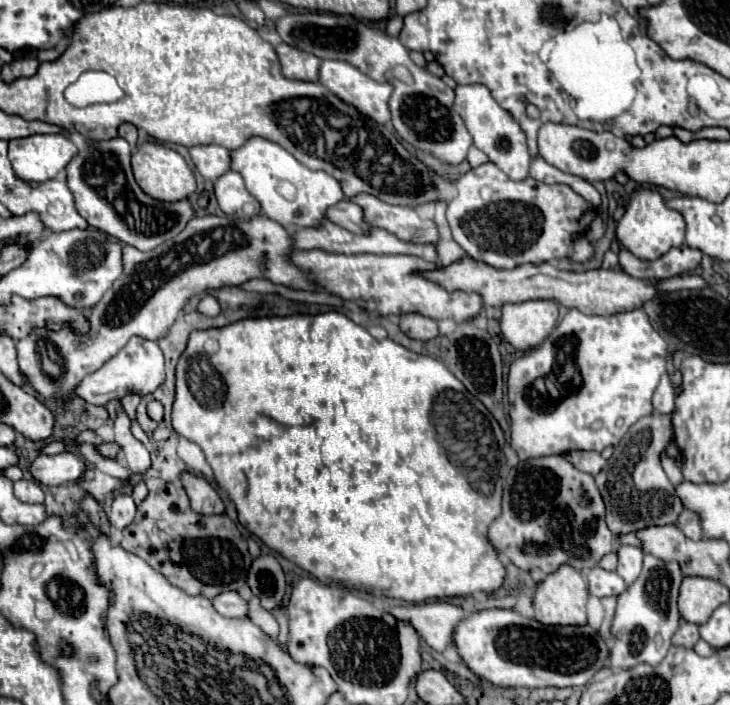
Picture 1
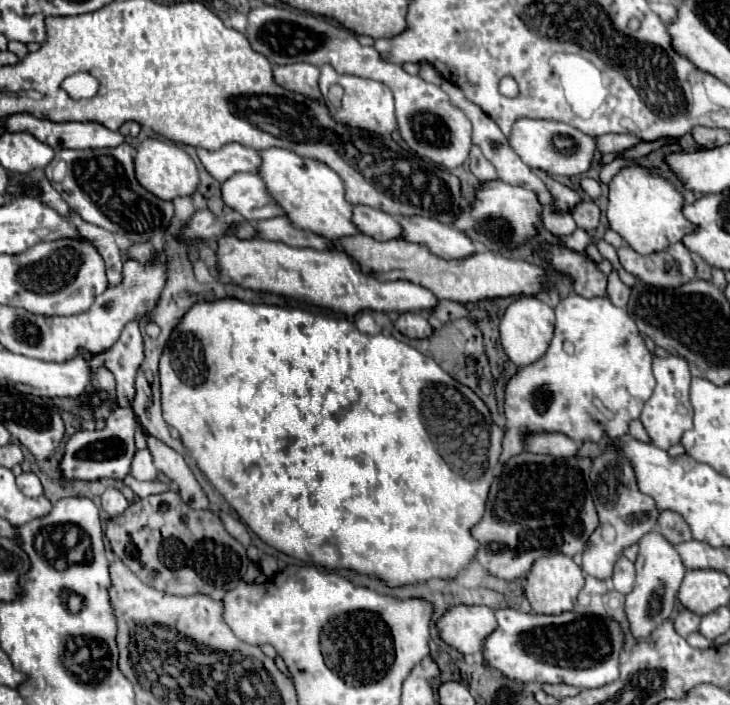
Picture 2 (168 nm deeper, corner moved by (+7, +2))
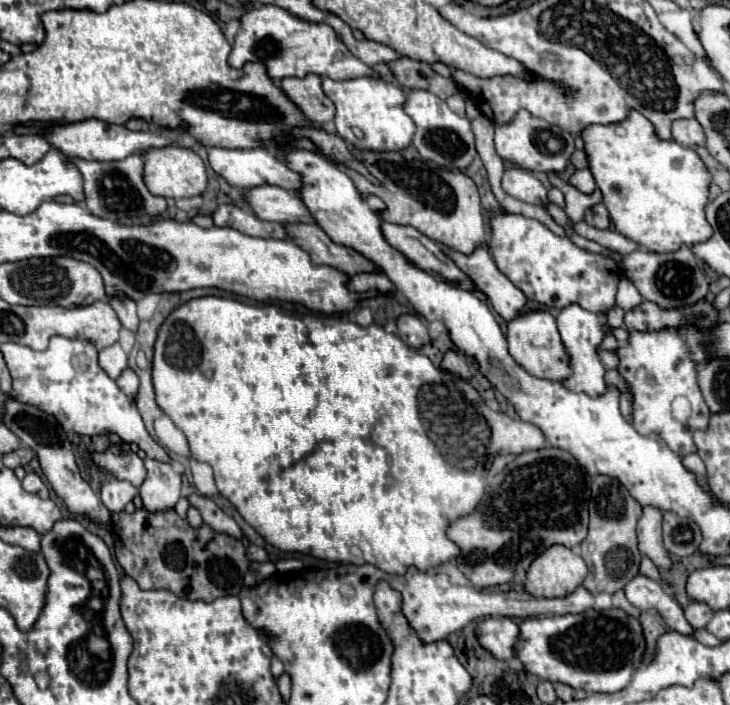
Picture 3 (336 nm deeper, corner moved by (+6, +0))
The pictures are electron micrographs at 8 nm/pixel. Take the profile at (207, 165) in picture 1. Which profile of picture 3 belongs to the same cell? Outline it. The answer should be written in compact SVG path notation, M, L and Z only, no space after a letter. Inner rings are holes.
M210 148L208 150L208 162L210 168L220 174L230 186L236 188L252 188L260 184L276 184L286 190L298 190L300 178L296 172L288 170L288 166L270 150L266 148L254 148L254 150L224 150L224 148Z

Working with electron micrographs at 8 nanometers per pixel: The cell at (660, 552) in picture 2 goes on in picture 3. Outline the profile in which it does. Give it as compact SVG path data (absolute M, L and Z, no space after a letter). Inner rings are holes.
M644 508L636 528L638 550L648 556L658 570L672 570L672 558L662 542L662 512L658 508Z

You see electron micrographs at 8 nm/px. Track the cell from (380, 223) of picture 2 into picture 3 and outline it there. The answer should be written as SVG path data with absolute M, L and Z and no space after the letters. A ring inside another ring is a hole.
M384 222L380 228L382 228L386 242L390 246L394 246L396 250L400 250L418 268L422 268L426 272L438 272L438 276L442 276L448 282L450 280L462 280L462 284L458 284L460 288L470 290L478 298L486 300L486 296L480 290L476 290L472 280L464 272L460 272L460 268L456 268L456 264L450 258L446 258L442 254L438 242L430 240L428 236L424 236L422 232L418 232L412 226L400 226L400 224Z

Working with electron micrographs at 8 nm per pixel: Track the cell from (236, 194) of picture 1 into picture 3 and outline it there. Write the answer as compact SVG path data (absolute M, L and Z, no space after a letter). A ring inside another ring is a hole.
M270 184L248 188L244 190L244 200L252 208L254 216L258 216L260 220L280 224L314 222L308 208L298 198L298 194L284 188L274 188Z

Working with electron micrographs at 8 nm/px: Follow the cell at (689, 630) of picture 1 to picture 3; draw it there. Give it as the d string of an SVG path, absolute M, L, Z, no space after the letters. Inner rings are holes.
M690 602L690 606L684 610L684 616L686 616L688 624L690 624L694 630L704 628L704 626L708 624L708 620L710 620L712 614L714 614L714 612L712 612L706 604L702 604L702 602Z

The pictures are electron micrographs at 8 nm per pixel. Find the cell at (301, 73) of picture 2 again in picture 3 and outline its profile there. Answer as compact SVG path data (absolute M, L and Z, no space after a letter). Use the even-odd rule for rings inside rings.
M308 74L304 78L284 78L282 90L294 100L294 104L306 114L308 120L324 126L334 118L334 104L326 98L320 86L318 74Z

